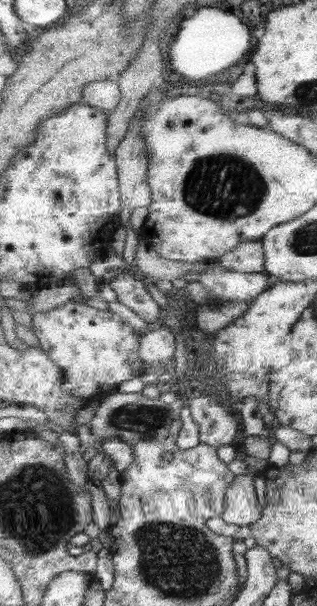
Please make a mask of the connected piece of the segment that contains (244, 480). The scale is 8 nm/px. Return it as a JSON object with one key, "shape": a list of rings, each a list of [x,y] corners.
{"shape":[[[246,455],[245,462],[249,463],[251,473],[237,476],[227,489],[227,506],[223,518],[234,525],[251,526],[263,514],[259,497],[255,488],[255,478],[258,471],[264,472],[268,462]]]}

